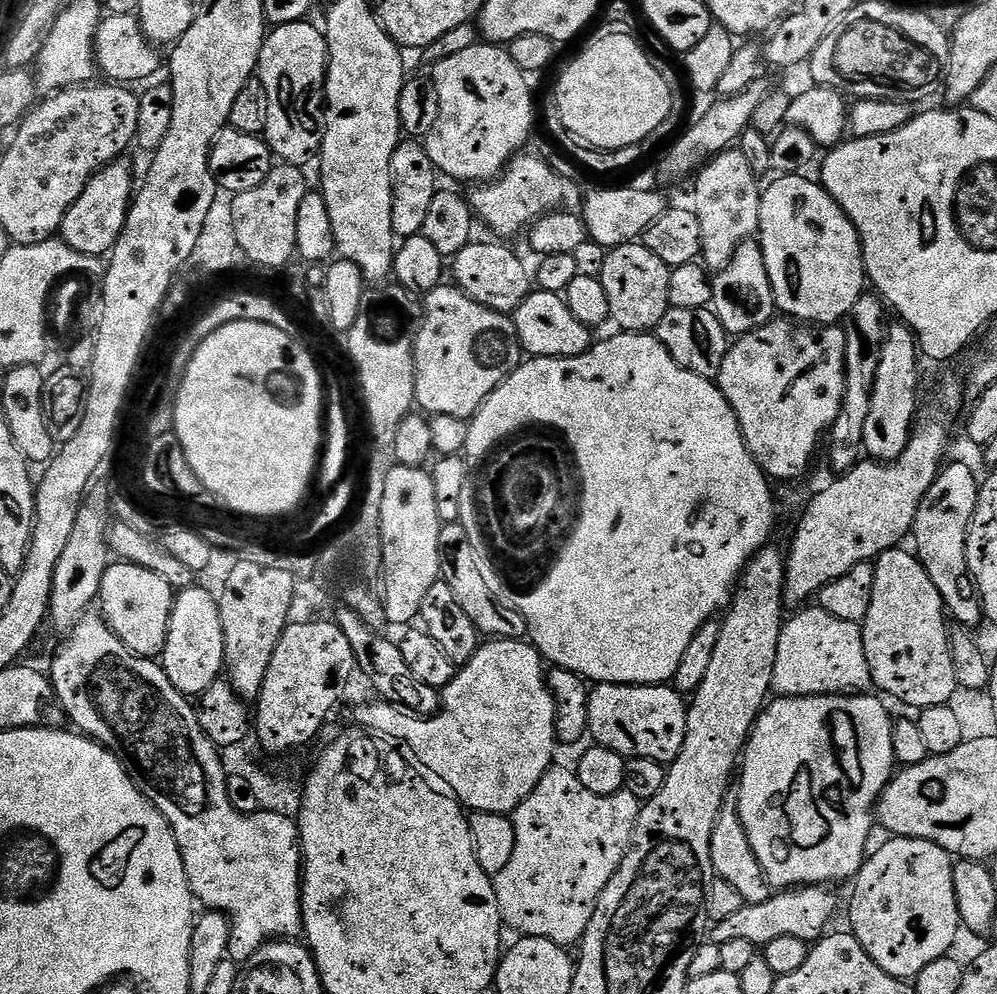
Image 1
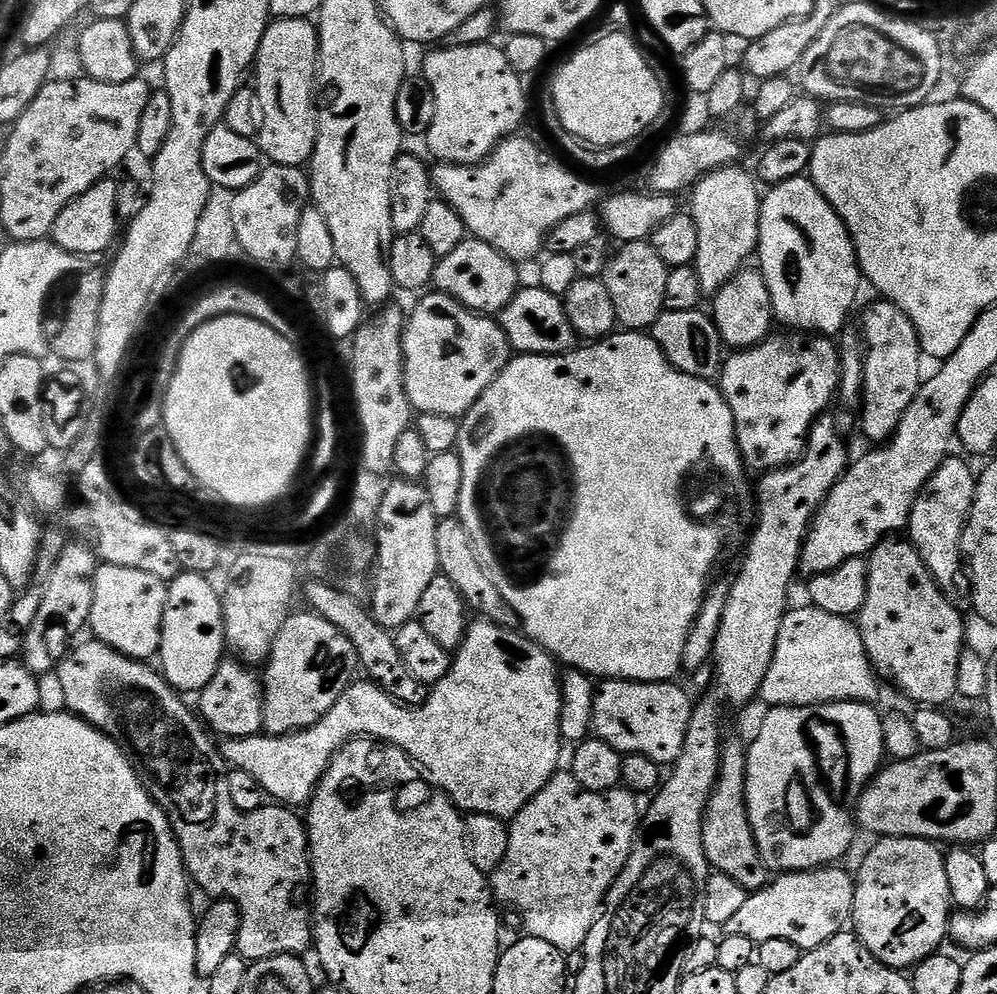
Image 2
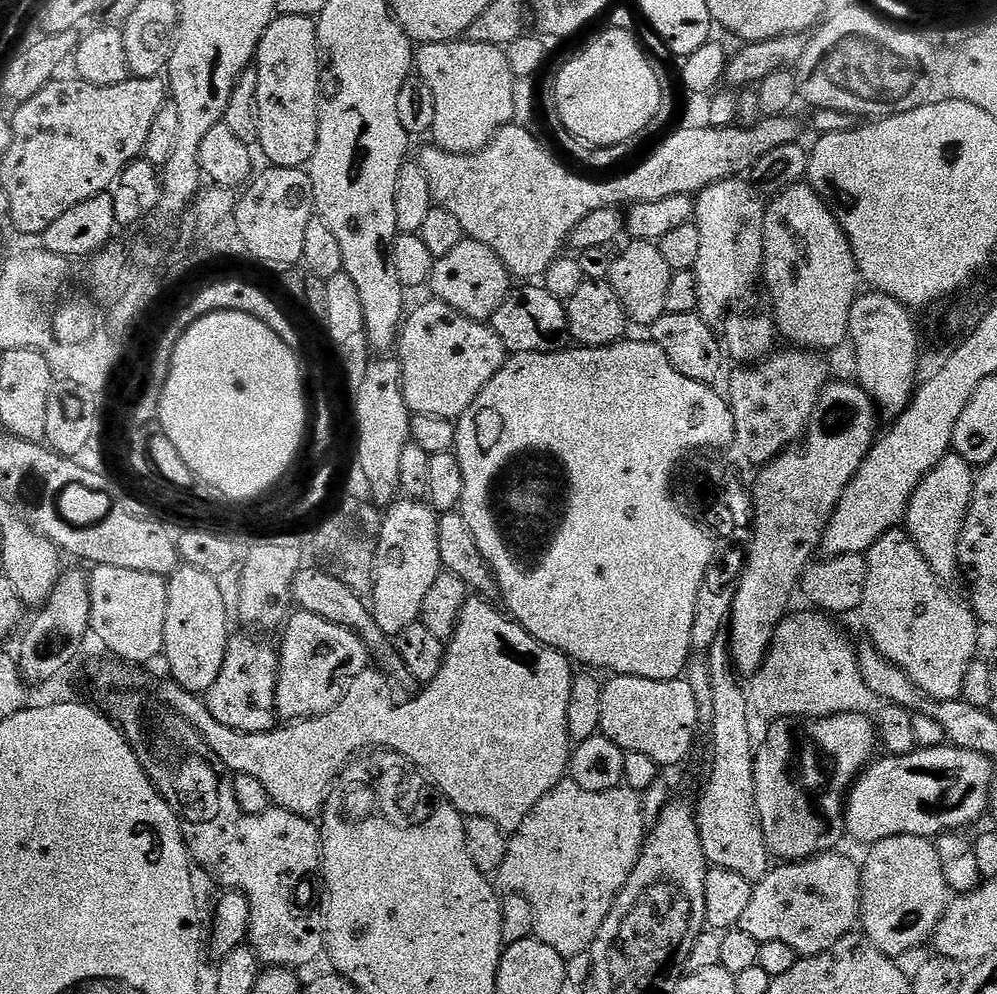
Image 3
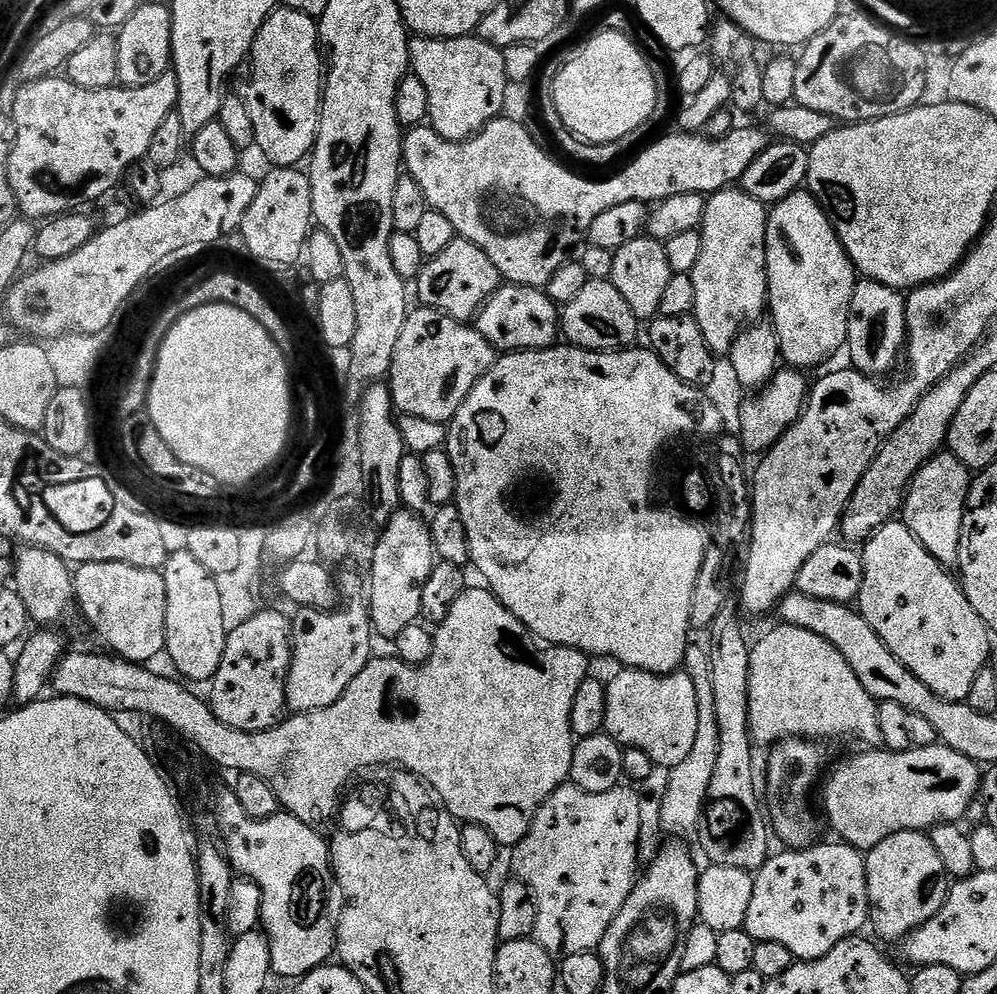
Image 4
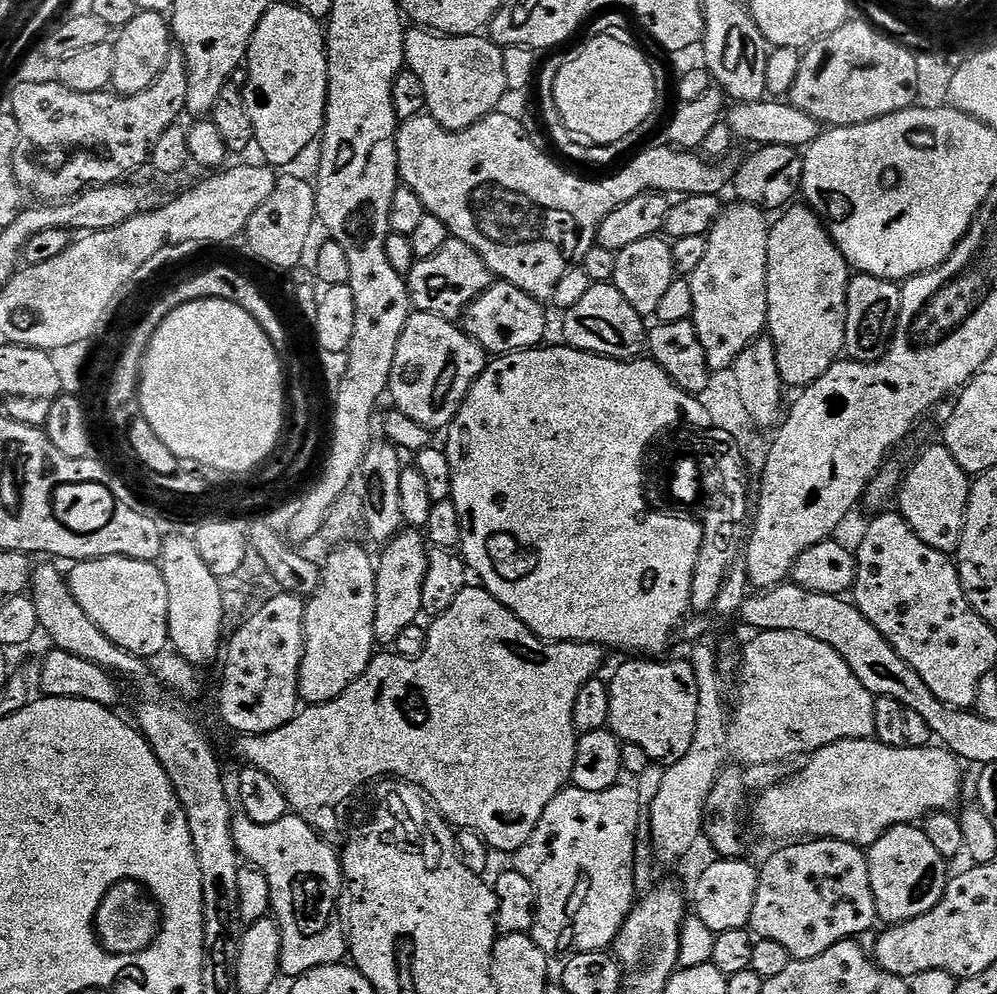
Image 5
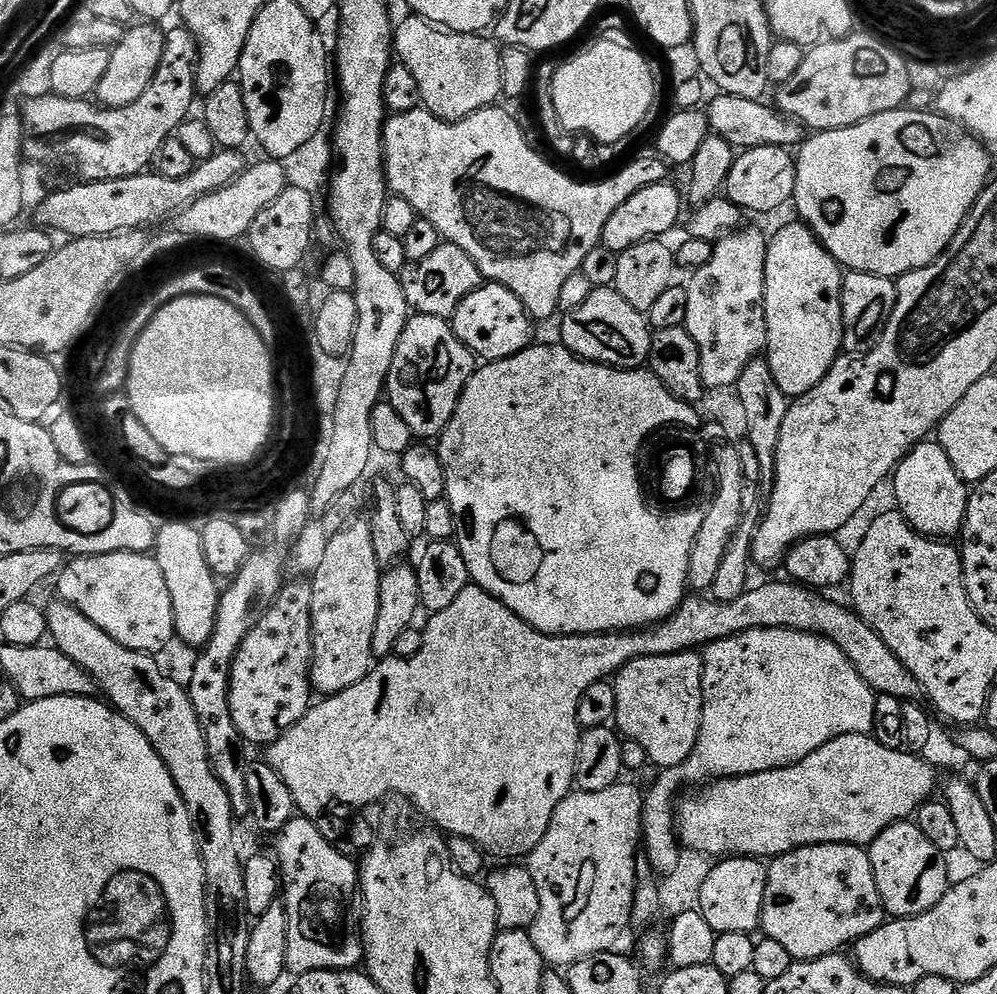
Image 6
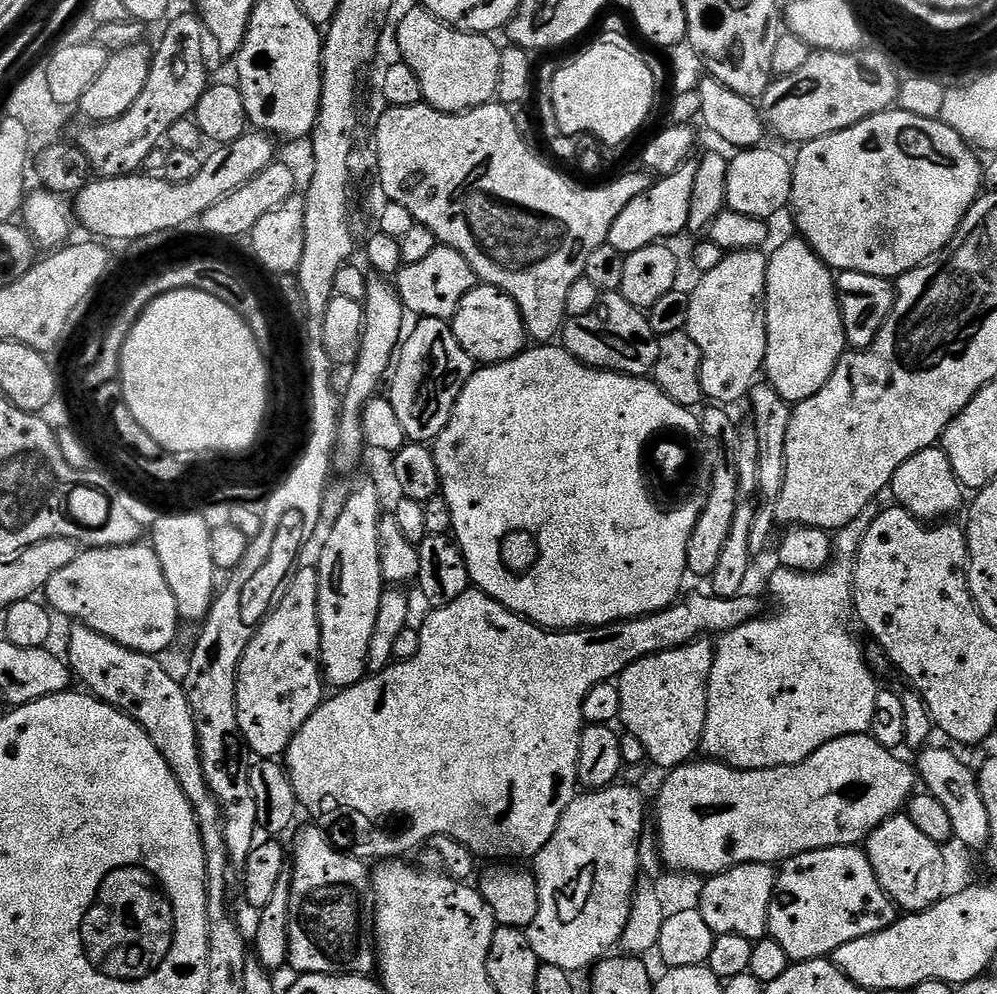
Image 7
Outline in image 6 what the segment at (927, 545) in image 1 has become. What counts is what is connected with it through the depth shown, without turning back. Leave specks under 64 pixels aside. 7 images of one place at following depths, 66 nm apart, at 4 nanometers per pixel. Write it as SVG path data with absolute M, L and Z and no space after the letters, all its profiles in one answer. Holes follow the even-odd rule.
M929 438L914 445L900 460L895 472L890 477L892 492L896 495L895 507L901 516L906 518L906 522L915 532L920 532L923 536L933 538L956 538L961 535L968 509L968 498L970 495L969 485L954 470L954 462L946 458L946 450L935 439Z

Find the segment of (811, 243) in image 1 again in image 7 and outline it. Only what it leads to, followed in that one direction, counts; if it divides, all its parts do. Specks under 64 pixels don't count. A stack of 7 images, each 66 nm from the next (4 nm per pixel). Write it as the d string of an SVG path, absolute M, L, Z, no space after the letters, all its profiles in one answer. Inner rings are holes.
M803 238L795 239L778 245L768 256L768 337L762 369L767 383L792 406L801 404L826 386L830 374L834 374L836 363L844 357L848 348L833 269L816 255Z

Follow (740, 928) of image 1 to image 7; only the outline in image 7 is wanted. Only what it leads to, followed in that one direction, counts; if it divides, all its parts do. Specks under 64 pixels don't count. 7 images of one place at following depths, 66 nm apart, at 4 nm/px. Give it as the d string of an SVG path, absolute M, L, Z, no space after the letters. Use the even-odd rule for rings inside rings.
M863 847L810 850L783 861L776 873L774 894L768 911L768 936L786 950L789 961L822 960L831 957L838 946L886 930L898 918L898 909L882 890Z

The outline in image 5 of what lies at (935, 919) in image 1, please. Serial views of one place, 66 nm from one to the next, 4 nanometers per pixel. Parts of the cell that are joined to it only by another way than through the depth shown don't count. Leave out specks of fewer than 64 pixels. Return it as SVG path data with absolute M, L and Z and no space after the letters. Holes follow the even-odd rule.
M915 823L899 824L867 849L870 890L874 890L876 915L885 925L901 924L918 918L942 898L950 879L949 861L926 838L923 827Z

